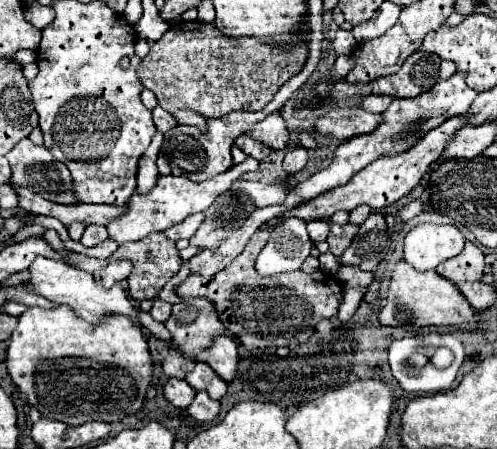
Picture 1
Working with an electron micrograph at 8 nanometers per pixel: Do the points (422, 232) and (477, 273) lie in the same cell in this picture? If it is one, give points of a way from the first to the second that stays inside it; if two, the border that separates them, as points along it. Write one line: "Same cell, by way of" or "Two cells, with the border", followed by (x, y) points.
Two cells, with the border (435, 270), (439, 263), (442, 263), (445, 259), (454, 258), (455, 255), (459, 255), (463, 250), (466, 240)

